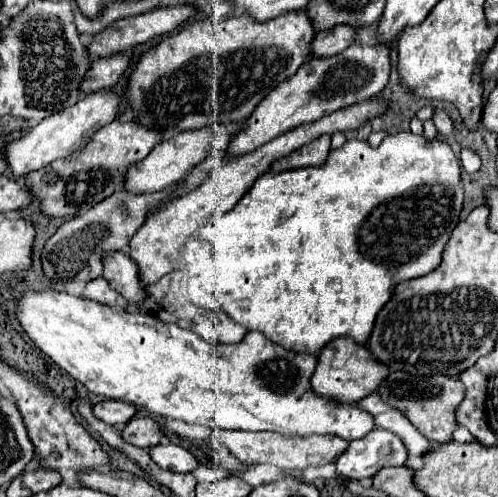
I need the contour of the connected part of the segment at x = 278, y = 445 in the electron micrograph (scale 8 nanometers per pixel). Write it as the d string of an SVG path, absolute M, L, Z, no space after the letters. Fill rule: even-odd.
M215 430L209 438L211 448L217 448L217 444L223 444L231 450L231 454L237 456L241 464L273 464L283 470L295 470L295 468L307 468L307 466L325 466L329 462L335 462L345 450L347 442L337 436L281 436L277 432L235 432L235 430Z

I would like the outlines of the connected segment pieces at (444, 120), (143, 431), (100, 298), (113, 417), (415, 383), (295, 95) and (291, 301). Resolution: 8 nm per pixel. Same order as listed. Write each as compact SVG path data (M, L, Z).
M439 108L433 112L433 122L435 122L435 126L437 126L439 136L449 136L449 134L453 132L453 122L451 122L451 118L447 116L447 112L443 112L443 110L439 110Z
M149 416L143 418L133 418L125 428L123 428L123 438L135 446L141 448L151 448L157 446L163 438L163 430L161 424Z
M103 276L95 278L93 282L87 282L87 286L85 286L85 290L83 290L83 296L89 298L89 300L107 304L107 306L111 306L113 310L125 310L125 308L129 306L129 302L127 302L121 294L117 294Z
M103 400L99 404L95 404L93 408L95 416L101 418L103 422L107 424L113 424L117 426L119 430L129 422L129 418L135 416L137 408L133 404L127 404L127 402L117 402L117 400Z
M393 372L377 390L381 394L381 398L395 406L397 410L401 410L409 422L421 430L421 434L425 434L431 442L437 444L445 444L449 440L453 440L453 432L457 426L455 420L455 410L461 404L461 400L465 398L465 386L459 378L445 378L441 374L437 376L411 376L405 372Z
M353 44L335 56L321 56L307 60L297 70L295 76L281 82L257 104L257 108L245 122L245 128L231 140L229 158L247 154L259 148L261 144L281 136L283 132L293 130L295 126L301 126L305 122L315 122L325 114L341 110L341 106L345 108L355 102L363 102L377 96L387 86L389 74L391 74L391 54L389 48L381 44L375 46Z
M413 132L389 134L377 148L371 148L363 140L349 140L345 142L343 148L331 150L323 166L309 166L309 168L297 168L297 170L285 170L285 172L267 172L251 186L251 190L239 200L239 204L231 212L227 214L215 212L207 216L201 222L201 226L193 234L189 234L191 240L185 244L183 254L181 254L183 270L187 276L187 287L183 289L183 294L201 308L207 308L207 310L221 308L235 322L243 324L249 330L263 332L269 340L285 346L287 350L319 354L319 350L327 342L339 336L351 336L357 344L367 344L369 334L373 330L373 322L379 310L385 306L385 302L389 302L389 298L393 296L395 286L405 280L425 276L441 264L441 254L445 250L449 234L461 220L459 214L463 210L463 200L465 200L465 194L461 186L459 160L455 158L451 146L445 140L437 140L437 138L427 140L425 136L417 136Z

